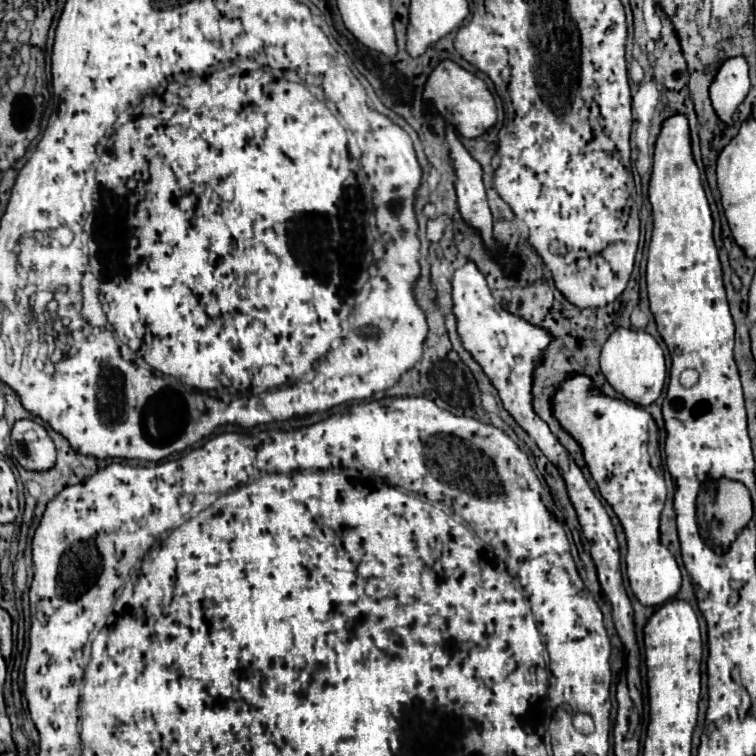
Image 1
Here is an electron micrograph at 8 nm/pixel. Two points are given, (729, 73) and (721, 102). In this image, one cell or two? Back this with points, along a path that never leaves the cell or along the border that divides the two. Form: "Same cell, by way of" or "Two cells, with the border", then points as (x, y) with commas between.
Same cell, by way of (722, 85)

